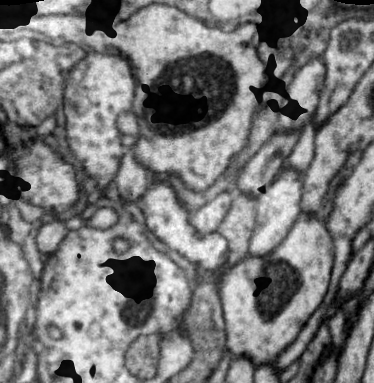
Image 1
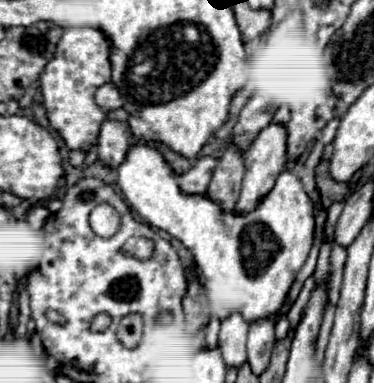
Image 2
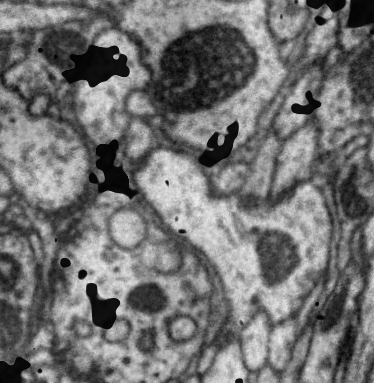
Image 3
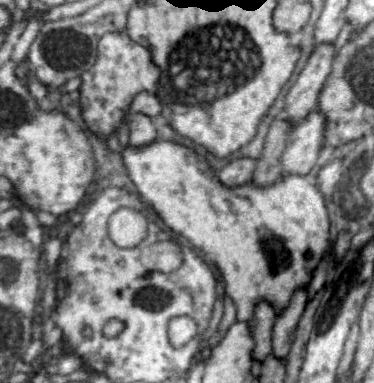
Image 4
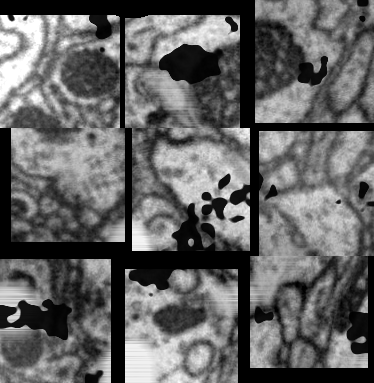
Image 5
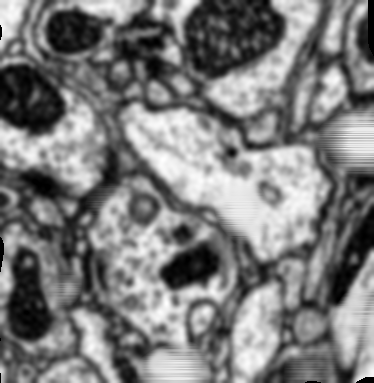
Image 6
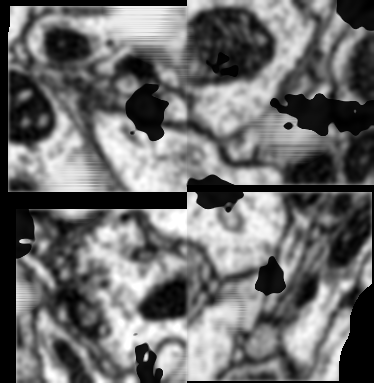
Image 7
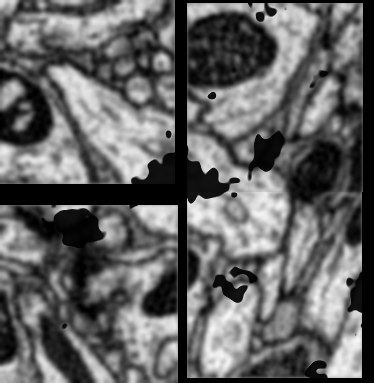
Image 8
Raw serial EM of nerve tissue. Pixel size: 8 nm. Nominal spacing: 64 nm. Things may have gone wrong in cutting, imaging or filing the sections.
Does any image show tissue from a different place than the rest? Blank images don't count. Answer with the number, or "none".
none

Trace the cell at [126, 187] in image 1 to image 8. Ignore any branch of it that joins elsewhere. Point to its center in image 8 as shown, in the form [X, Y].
[139, 88]

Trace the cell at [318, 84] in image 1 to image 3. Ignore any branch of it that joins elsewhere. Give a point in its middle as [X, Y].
[322, 39]

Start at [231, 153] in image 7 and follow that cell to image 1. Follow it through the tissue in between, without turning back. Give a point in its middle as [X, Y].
[208, 219]

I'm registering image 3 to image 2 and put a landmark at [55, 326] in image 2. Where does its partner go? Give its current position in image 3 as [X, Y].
[73, 331]

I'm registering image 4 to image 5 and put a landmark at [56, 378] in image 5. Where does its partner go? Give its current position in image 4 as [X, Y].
[41, 366]

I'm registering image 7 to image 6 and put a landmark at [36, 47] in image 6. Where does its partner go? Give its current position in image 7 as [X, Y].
[28, 56]

